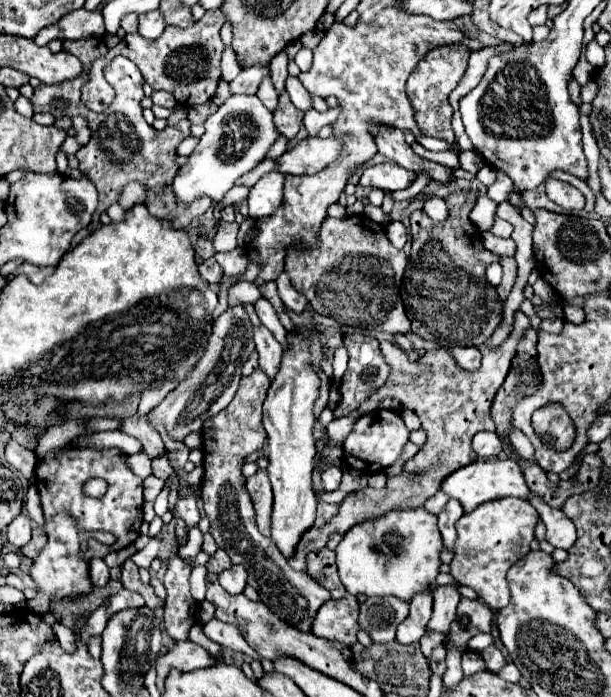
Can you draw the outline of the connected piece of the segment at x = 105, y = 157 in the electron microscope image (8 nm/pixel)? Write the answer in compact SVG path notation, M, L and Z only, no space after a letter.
M86 37L86 39L64 40L63 50L78 57L82 62L83 72L80 79L74 79L68 83L58 83L56 85L58 93L56 91L52 93L52 87L48 87L48 85L40 85L34 89L32 103L34 103L34 109L40 111L40 107L50 107L50 97L54 97L54 101L62 99L66 105L74 105L74 109L66 107L66 113L82 115L90 123L92 137L90 137L88 145L76 153L76 157L80 161L80 171L98 189L98 209L96 209L94 217L98 219L100 213L104 213L112 203L118 201L118 195L126 183L138 181L146 187L146 205L164 209L176 221L176 225L180 229L186 229L190 225L190 221L204 215L212 203L210 199L200 199L200 201L188 203L188 207L184 207L182 203L176 203L176 195L172 195L172 179L178 171L178 167L174 163L176 147L182 139L186 139L190 135L190 121L184 119L178 125L172 125L172 127L168 125L164 131L156 131L154 127L150 127L144 121L142 107L140 107L140 99L144 97L144 91L142 91L144 79L140 75L140 69L130 59L124 59L124 57L112 59L112 63L106 67L108 83L116 91L112 105L104 113L90 111L86 105L80 103L80 87L84 81L88 81L94 59L106 55L108 47L102 37Z

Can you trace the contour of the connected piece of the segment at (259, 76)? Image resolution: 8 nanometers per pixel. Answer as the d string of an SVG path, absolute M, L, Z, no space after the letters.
M252 65L252 67L246 67L240 71L240 75L230 81L230 91L236 95L236 93L246 93L246 95L256 95L258 91L258 85L262 83L264 77L268 77L270 73L258 73L258 65Z

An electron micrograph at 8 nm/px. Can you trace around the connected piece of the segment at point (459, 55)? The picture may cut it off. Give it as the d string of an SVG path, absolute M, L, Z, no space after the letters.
M460 45L436 47L416 65L416 71L412 71L406 85L406 95L412 103L412 109L416 109L416 125L420 127L420 131L428 137L444 139L448 145L454 145L456 141L452 125L450 125L452 107L448 103L448 95L462 79L468 65L468 57L470 57L470 51Z

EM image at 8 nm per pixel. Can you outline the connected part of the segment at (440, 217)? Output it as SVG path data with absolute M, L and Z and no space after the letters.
M428 199L424 203L424 211L428 213L430 219L436 219L436 221L444 221L448 217L448 207L442 199Z

